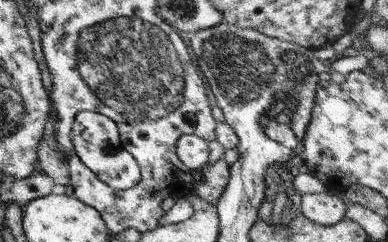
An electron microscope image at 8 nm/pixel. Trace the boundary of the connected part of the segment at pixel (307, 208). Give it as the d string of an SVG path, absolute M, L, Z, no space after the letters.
M332 192L300 195L301 215L321 226L331 226L345 217L346 204Z

